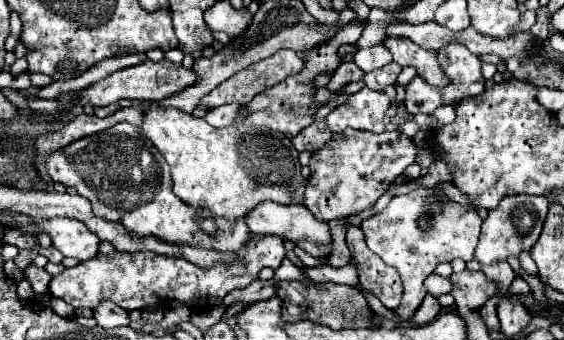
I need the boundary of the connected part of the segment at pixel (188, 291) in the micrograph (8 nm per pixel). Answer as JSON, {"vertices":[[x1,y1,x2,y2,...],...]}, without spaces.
{"vertices":[[252,233,248,237,248,243,236,253,234,261,216,261,210,267,198,267,186,261,182,255,160,255,154,251,134,251,134,253,112,251,110,255,98,253,96,257,80,261,78,265,64,269,60,275,56,275,50,281,50,295,64,299,72,307,88,307,88,309,94,309,100,301,114,301,126,311,156,307,156,305,162,305,164,301,180,301,180,303,186,303,192,311,196,311,196,309,218,305,228,291,248,287,252,281,258,279,260,269,264,267,278,269,284,257,286,257,284,239,278,239,276,235,252,235]]}

